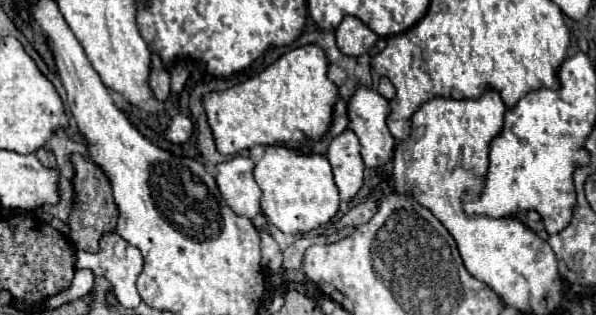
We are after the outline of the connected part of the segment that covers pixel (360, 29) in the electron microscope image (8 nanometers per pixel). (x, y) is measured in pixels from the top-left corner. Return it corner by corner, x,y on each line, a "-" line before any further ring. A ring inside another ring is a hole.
345,17
339,29
335,31
335,37
339,49
349,57
361,57
377,41
377,35
357,17

